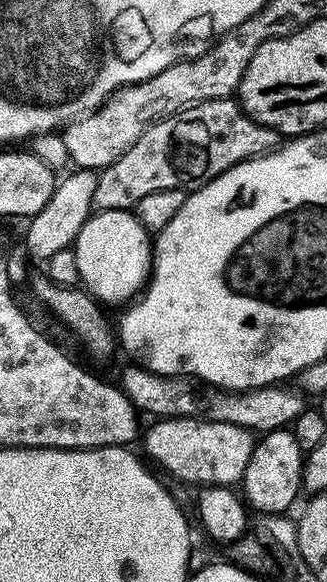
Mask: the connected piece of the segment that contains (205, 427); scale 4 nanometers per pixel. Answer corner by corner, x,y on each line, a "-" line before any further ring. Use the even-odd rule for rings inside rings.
201,416
196,418
164,418
153,423
155,426
146,434
145,457
167,470
179,483
198,482
202,486
229,486
241,483
248,468
248,460
254,451
255,435
242,426
228,421
212,422

